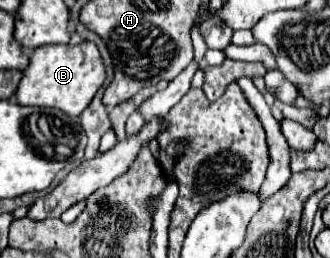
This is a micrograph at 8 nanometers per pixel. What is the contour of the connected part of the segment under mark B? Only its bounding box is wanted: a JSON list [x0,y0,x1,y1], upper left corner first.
[16,42,104,116]

